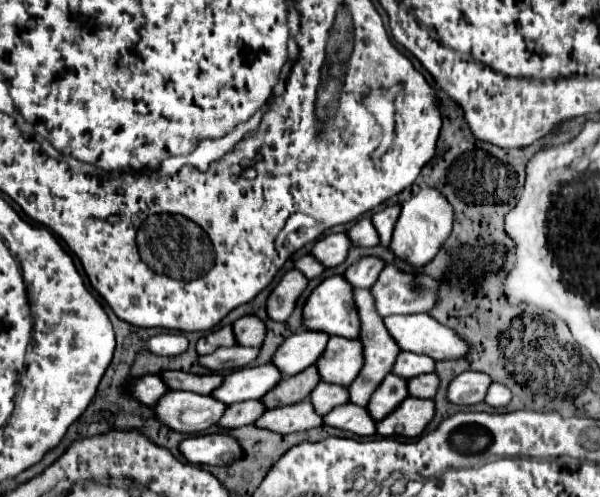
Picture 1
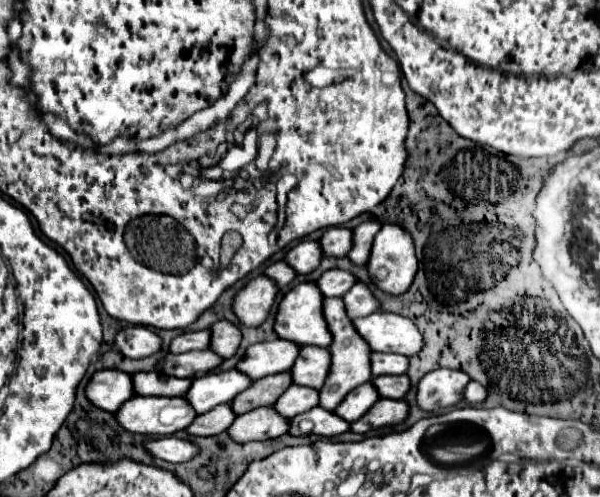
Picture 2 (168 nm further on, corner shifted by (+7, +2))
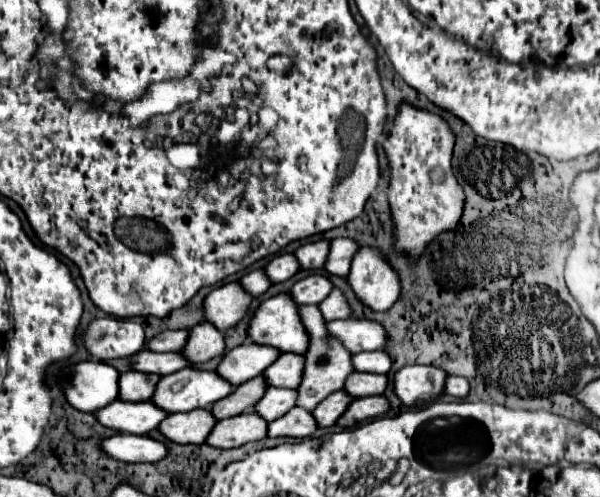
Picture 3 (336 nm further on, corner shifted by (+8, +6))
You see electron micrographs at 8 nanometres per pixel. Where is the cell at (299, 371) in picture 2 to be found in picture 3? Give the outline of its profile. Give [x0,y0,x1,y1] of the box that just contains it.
[264,353,304,389]

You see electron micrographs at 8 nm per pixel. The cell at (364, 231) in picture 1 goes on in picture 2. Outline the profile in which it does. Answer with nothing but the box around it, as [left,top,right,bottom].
[319,227,351,257]

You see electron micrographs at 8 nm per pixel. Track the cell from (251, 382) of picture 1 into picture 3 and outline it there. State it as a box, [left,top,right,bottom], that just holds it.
[152,367,232,413]

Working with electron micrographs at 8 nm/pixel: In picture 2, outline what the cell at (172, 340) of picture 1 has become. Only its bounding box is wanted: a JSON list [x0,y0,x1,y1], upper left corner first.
[115,325,161,359]

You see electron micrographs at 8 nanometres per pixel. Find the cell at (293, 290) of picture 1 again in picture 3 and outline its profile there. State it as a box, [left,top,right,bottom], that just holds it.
[204,281,254,331]

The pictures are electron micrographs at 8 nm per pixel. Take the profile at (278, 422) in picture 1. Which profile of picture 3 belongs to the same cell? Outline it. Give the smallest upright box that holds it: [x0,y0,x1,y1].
[206,411,268,449]

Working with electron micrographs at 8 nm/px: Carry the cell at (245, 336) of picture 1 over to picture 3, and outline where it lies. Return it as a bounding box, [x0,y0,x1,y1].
[182,321,226,363]

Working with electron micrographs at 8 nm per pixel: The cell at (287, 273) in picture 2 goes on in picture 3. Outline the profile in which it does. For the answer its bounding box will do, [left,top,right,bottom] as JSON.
[240,269,272,295]

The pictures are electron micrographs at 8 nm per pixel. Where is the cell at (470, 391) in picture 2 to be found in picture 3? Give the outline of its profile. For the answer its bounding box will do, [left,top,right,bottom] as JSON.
[446,377,470,397]

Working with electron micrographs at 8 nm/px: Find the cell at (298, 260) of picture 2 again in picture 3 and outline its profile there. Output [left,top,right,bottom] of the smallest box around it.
[266,253,300,283]

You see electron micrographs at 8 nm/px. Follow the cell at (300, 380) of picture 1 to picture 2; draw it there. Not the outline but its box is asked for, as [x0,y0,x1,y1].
[231,373,291,415]

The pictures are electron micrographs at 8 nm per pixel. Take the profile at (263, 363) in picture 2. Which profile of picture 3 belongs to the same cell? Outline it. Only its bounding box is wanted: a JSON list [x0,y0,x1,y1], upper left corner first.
[216,343,280,387]

